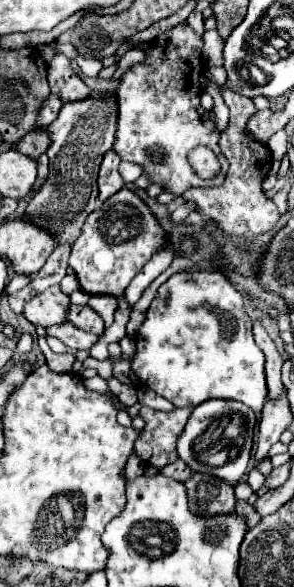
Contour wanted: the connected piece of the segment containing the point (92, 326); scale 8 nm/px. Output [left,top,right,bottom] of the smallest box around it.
[69,306,105,336]

